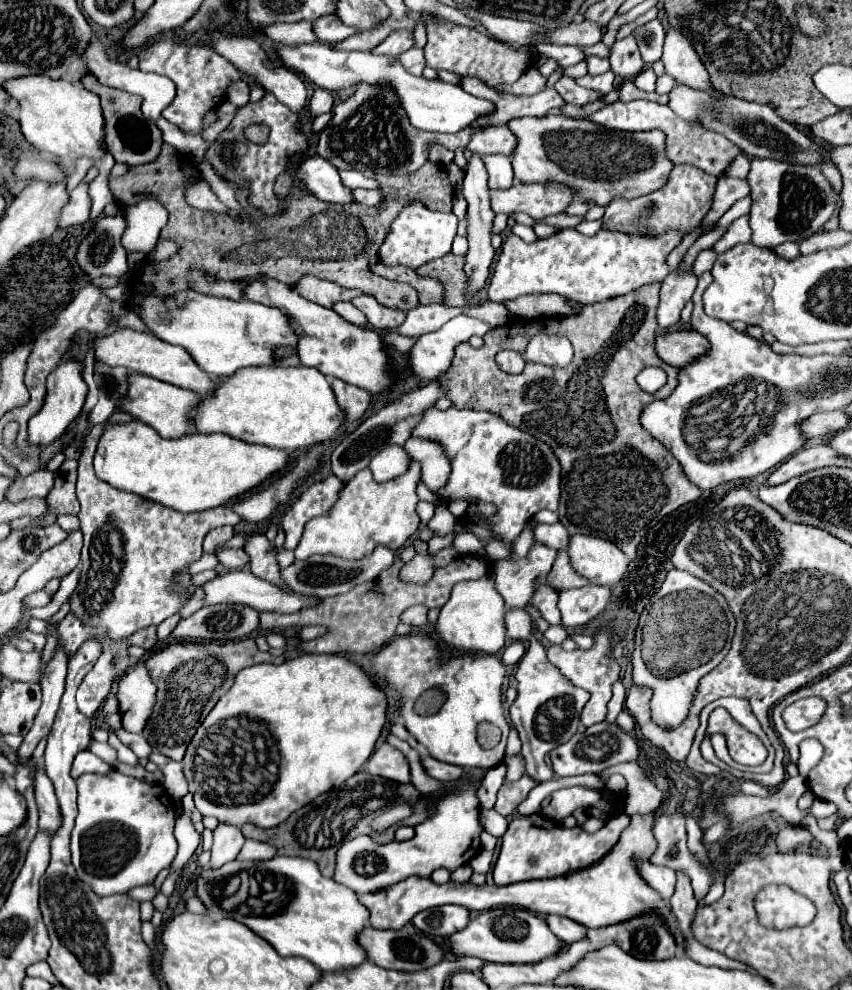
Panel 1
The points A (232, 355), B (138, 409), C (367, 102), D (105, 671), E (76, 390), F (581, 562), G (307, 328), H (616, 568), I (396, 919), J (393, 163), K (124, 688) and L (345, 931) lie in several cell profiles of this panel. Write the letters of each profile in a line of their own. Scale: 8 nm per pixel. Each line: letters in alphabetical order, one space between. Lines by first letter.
A
B
C J
D
E
F H
G
I
K
L

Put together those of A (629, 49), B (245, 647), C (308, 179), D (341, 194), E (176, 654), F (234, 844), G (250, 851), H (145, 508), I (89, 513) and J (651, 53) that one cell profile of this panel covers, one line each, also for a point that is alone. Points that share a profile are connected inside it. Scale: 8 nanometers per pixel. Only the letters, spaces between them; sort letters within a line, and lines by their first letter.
A
B E
C D
F
G
H I
J

